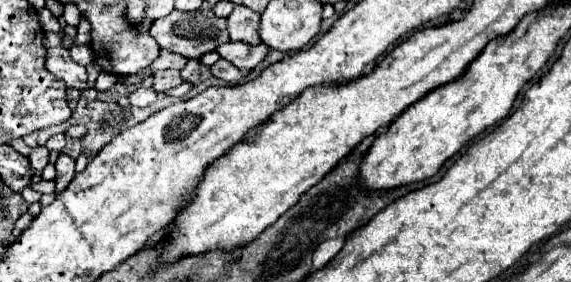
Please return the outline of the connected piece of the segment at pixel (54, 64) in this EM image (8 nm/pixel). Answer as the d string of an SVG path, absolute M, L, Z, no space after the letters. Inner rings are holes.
M46 34L46 68L58 78L62 80L68 88L78 88L78 90L84 90L86 88L86 68L76 64L68 50L64 50L60 46L60 36L54 36L54 34Z

